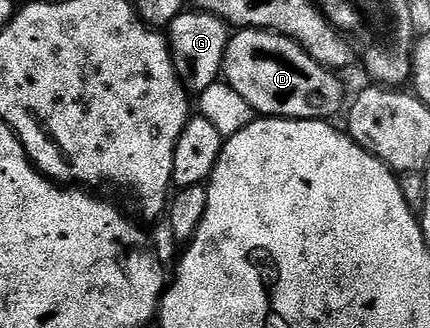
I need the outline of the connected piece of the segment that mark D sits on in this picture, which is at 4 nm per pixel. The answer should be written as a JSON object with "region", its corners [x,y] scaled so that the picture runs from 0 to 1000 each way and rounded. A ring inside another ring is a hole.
{"region":[[[556,85],[542,101],[526,143],[526,162],[521,165],[521,189],[516,192],[516,232],[523,253],[540,262],[540,274],[549,274],[549,287],[558,287],[558,299],[567,299],[567,311],[577,311],[577,323],[588,329],[593,345],[609,360],[653,360],[660,366],[756,366],[760,372],[774,369],[777,351],[798,329],[807,314],[805,280],[795,271],[795,256],[784,244],[779,223],[770,210],[744,201],[735,189],[735,177],[726,177],[726,165],[716,165],[702,149],[691,128],[679,116],[670,116],[660,104],[649,98],[626,98],[623,91],[605,91],[602,85]]]}

